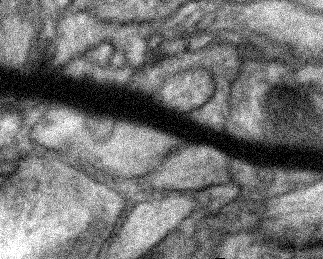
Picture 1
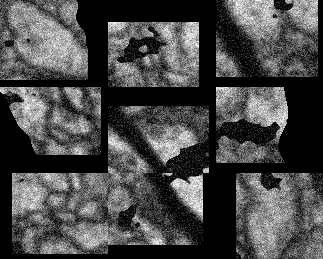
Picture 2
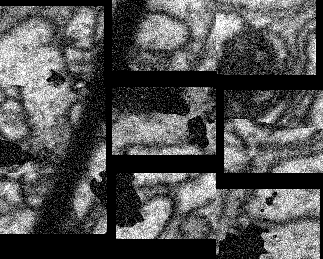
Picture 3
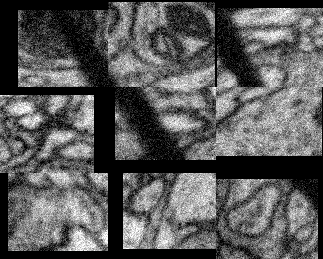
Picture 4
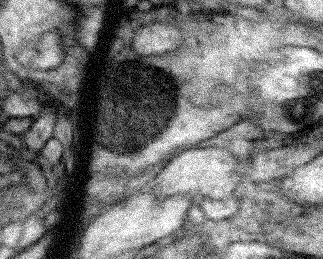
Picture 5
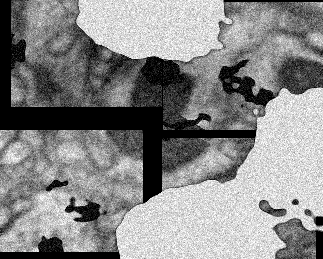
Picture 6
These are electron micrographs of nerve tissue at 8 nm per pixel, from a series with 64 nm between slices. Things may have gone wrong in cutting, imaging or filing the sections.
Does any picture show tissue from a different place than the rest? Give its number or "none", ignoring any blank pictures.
none

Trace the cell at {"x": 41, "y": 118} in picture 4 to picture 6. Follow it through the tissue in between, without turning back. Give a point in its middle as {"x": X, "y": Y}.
{"x": 16, "y": 153}

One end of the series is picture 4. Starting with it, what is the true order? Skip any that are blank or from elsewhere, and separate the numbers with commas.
4, 5, 6, 1, 3, 2

